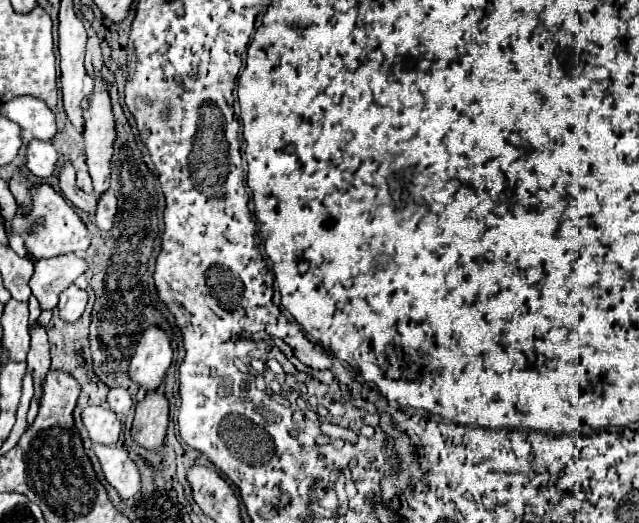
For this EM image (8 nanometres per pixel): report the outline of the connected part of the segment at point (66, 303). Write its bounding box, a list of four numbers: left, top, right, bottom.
[58,286,88,322]

